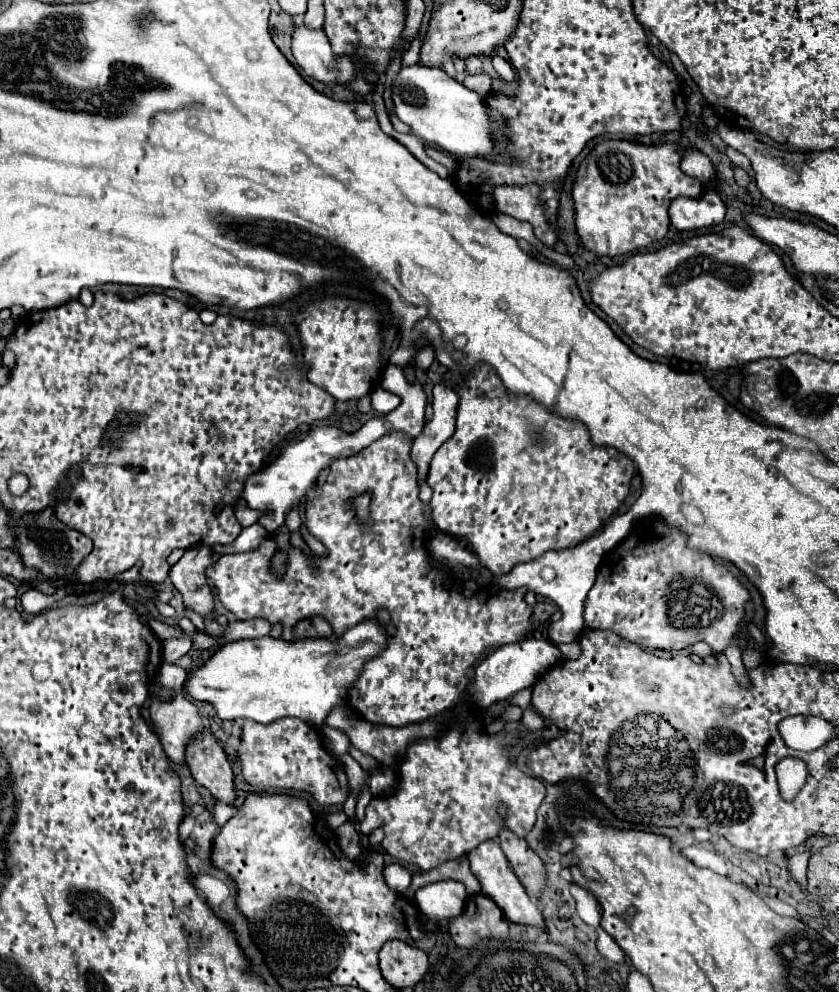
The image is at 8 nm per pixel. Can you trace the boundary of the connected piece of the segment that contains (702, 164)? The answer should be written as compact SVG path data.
M686 153L684 159L682 159L682 171L686 175L692 175L692 177L700 177L704 183L708 183L712 179L712 173L714 173L714 167L710 163L710 159L704 155L704 153Z

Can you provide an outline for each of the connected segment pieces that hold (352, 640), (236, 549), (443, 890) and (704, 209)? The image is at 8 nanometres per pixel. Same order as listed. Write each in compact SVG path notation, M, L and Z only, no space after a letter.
M364 619L358 625L350 627L342 633L340 639L336 637L322 637L322 639L274 639L274 637L260 637L260 639L240 639L234 643L226 643L220 651L216 651L206 665L202 665L196 673L190 675L186 689L192 699L208 701L216 707L220 719L252 719L258 723L272 723L280 717L298 717L310 727L324 725L330 711L338 705L346 703L348 689L358 681L366 661L374 658L386 647L388 633L376 619Z
M254 523L254 525L246 527L246 529L242 529L240 537L234 543L230 543L230 545L214 545L212 549L216 553L222 553L222 555L226 555L226 553L246 553L246 551L258 549L262 545L262 541L266 541L266 539L268 539L268 531L262 525Z
M436 881L430 885L424 885L414 893L414 899L418 903L418 909L432 919L434 923L444 923L454 919L454 915L462 913L462 907L466 905L466 889L458 881Z
M708 189L700 199L676 197L670 205L670 221L678 231L714 227L724 221L726 207L714 189Z

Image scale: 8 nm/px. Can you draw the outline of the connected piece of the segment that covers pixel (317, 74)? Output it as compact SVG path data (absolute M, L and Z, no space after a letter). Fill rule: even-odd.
M304 25L294 27L292 53L296 63L316 81L344 85L354 77L354 65L348 57L334 61L330 41L322 29L312 31Z

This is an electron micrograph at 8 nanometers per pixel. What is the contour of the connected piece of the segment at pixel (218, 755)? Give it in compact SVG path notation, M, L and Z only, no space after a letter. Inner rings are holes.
M206 731L196 737L186 749L186 761L192 777L204 785L212 797L220 803L234 805L236 789L234 789L234 773L226 759L224 749L218 745L214 735Z

